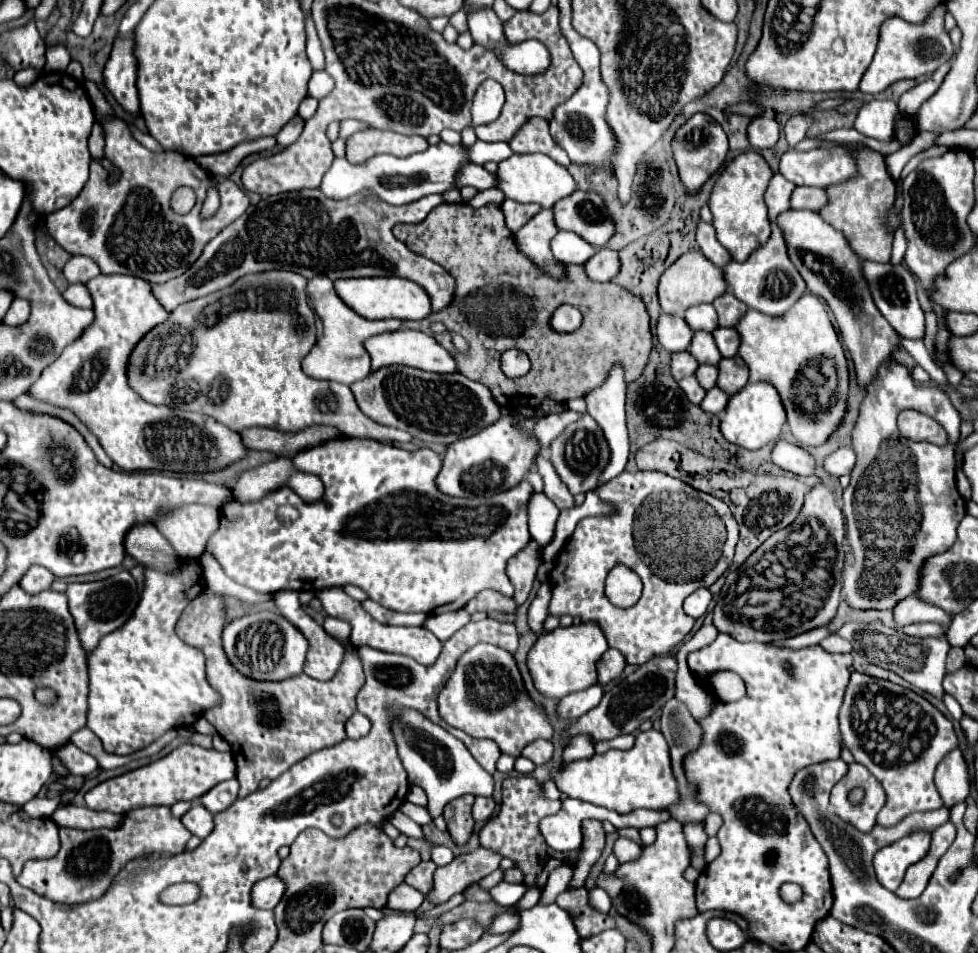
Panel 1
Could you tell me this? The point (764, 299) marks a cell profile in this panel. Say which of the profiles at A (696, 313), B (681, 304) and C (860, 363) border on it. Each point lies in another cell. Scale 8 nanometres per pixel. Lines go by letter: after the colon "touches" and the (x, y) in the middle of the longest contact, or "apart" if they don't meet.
A: apart
B: touches (724, 279)
C: touches (790, 258)

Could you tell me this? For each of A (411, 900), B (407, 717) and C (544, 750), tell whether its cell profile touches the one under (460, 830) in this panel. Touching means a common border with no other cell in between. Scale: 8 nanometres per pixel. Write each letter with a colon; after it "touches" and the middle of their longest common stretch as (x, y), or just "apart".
A: apart
B: touches (455, 798)
C: apart

